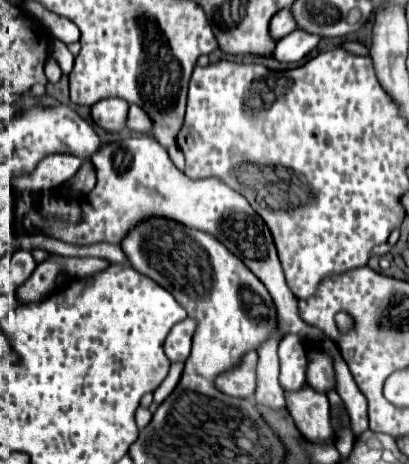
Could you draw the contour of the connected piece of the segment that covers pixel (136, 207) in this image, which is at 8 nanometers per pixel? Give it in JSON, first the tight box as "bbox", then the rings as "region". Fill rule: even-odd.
{"bbox":[24,136,368,438],"region":[[[126,136],[116,142],[104,144],[92,154],[90,160],[96,168],[98,182],[94,190],[86,198],[82,198],[84,220],[80,224],[66,226],[66,224],[60,224],[60,220],[44,220],[42,216],[26,216],[24,218],[26,228],[42,230],[68,244],[94,244],[94,242],[120,244],[128,228],[144,220],[144,216],[168,216],[170,220],[182,222],[186,226],[192,226],[196,230],[204,230],[216,236],[228,250],[234,250],[232,254],[244,260],[244,264],[258,276],[258,280],[266,286],[276,306],[276,332],[266,342],[262,342],[258,348],[260,360],[258,360],[256,404],[268,406],[272,410],[286,408],[286,398],[278,384],[276,348],[278,348],[278,342],[286,334],[296,334],[303,340],[320,346],[324,352],[332,356],[334,372],[336,372],[336,392],[340,394],[346,406],[346,412],[350,416],[350,428],[352,428],[354,438],[358,438],[362,432],[368,430],[368,404],[366,404],[364,394],[358,390],[336,344],[328,336],[324,336],[318,328],[304,324],[304,320],[300,318],[298,300],[296,296],[292,296],[290,288],[286,286],[284,272],[282,272],[282,266],[276,254],[274,238],[266,222],[262,224],[262,218],[258,216],[258,212],[250,206],[250,202],[240,192],[232,190],[220,178],[202,178],[202,180],[188,178],[182,170],[178,170],[172,164],[168,152],[160,144],[156,144],[152,136]],[[230,218],[232,218],[232,228],[226,228],[224,224]]]}

